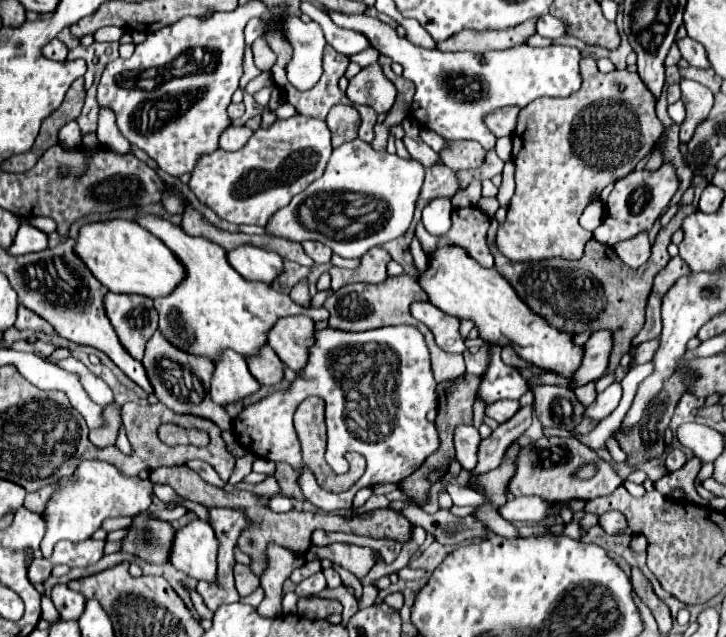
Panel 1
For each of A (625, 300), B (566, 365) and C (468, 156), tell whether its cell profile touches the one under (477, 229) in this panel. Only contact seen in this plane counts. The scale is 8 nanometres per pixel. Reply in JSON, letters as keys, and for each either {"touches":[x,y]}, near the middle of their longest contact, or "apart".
{"A":{"touches":[491,253]},"B":{"touches":[466,252]},"C":"apart"}

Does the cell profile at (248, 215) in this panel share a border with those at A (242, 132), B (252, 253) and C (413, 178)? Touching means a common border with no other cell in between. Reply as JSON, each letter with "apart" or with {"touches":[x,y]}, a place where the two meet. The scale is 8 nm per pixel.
{"A":{"touches":[236,149]},"B":"apart","C":{"touches":[304,189]}}

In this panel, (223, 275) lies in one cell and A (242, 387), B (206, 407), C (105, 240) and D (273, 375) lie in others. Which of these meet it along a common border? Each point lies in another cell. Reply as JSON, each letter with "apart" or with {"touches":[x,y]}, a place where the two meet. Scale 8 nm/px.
{"A":{"touches":[230,350]},"B":{"touches":[183,350]},"C":{"touches":[173,255]},"D":{"touches":[258,351]}}

